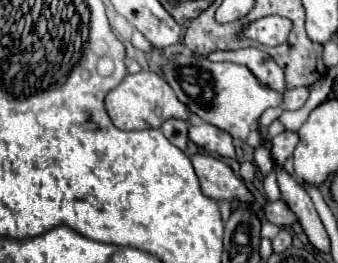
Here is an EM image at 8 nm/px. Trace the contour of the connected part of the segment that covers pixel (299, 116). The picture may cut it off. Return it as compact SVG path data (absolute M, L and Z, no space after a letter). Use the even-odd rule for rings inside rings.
M306 103L302 109L298 109L298 111L284 111L282 115L280 115L280 123L286 127L286 131L298 131L300 129L300 125L304 123L304 119L308 117L308 113L312 111L312 105L310 103Z

